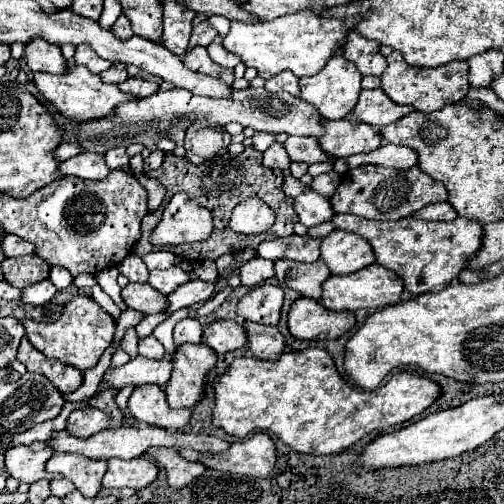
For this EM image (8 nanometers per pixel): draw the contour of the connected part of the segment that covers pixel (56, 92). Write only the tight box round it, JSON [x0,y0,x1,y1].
[34,64,138,122]

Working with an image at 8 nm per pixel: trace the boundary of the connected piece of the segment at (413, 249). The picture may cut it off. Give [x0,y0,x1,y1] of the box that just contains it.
[331,214,484,296]

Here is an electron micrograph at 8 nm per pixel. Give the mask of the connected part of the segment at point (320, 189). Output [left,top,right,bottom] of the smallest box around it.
[310,170,340,198]

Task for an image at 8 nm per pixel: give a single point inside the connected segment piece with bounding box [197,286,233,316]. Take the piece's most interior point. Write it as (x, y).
(215, 302)

